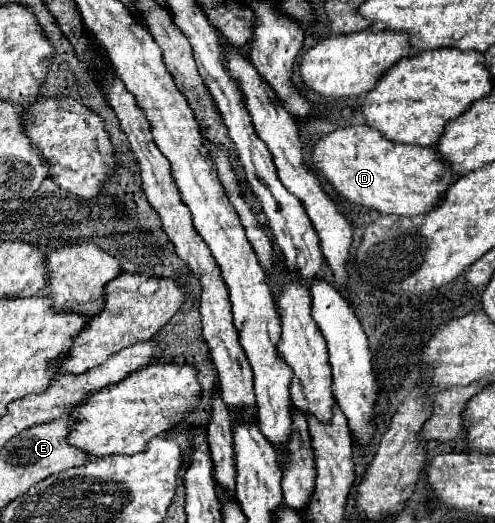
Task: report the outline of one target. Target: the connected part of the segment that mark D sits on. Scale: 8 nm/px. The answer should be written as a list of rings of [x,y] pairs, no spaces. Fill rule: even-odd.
[[[367,125],[337,129],[321,139],[313,149],[313,161],[339,195],[351,203],[363,203],[381,215],[411,217],[427,213],[439,205],[447,187],[455,181],[451,165],[441,159],[435,147],[399,145]]]

